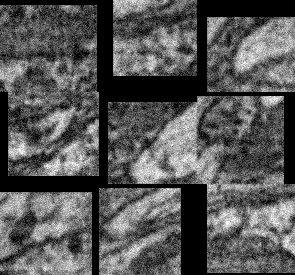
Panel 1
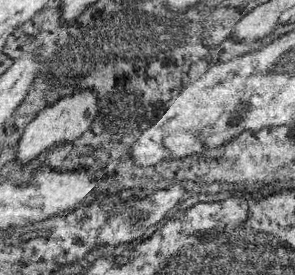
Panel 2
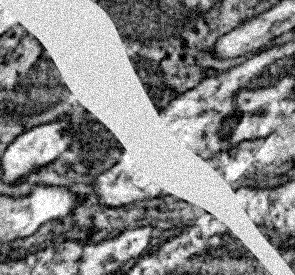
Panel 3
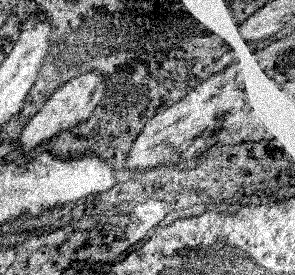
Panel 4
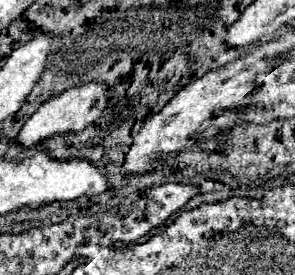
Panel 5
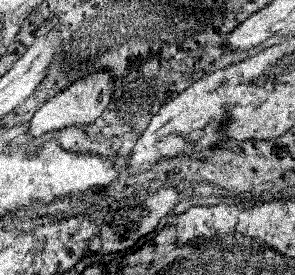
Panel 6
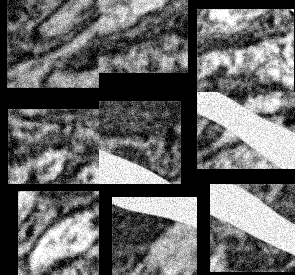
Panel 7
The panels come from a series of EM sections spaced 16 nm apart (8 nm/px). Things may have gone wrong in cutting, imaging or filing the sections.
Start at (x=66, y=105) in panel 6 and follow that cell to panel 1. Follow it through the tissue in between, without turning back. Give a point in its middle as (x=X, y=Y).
(x=277, y=39)

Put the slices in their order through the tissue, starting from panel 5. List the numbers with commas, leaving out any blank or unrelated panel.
5, 4, 6, 2, 1, 7, 3

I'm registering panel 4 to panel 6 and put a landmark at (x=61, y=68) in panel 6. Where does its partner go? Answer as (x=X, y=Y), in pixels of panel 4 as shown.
(x=48, y=74)

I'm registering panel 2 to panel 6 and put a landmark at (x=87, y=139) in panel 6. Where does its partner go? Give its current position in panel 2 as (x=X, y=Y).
(x=75, y=151)

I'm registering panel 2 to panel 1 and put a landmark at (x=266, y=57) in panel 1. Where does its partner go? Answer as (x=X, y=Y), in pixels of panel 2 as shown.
(x=51, y=144)

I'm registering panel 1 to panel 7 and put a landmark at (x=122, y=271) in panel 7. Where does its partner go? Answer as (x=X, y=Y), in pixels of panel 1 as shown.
(x=131, y=154)

